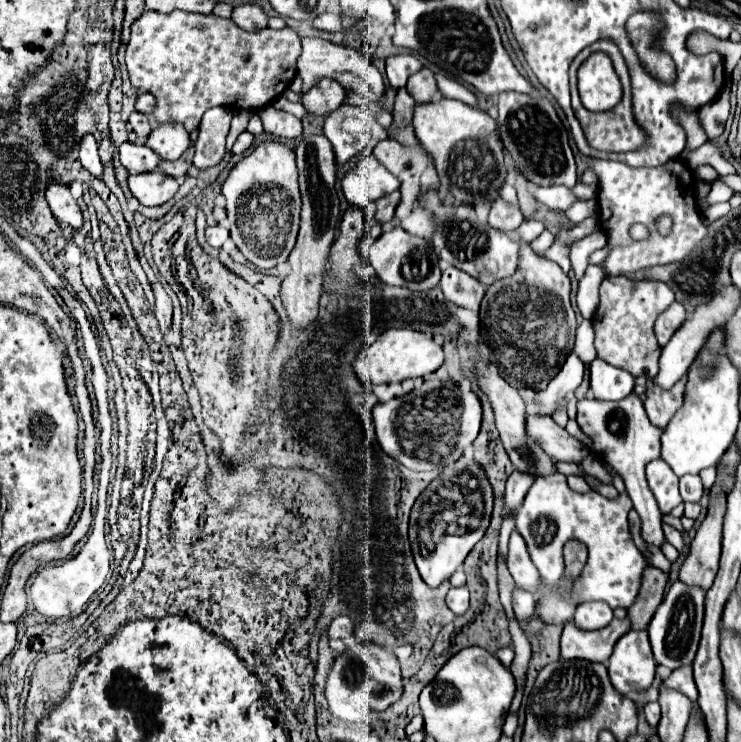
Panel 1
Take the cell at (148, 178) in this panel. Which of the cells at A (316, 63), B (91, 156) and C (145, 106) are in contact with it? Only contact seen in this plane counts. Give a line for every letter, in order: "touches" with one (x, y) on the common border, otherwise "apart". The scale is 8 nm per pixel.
A: apart
B: apart
C: apart

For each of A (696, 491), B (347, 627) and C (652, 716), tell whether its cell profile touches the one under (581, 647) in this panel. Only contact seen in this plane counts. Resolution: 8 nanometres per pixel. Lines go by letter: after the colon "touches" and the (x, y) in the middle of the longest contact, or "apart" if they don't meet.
A: apart
B: apart
C: apart

